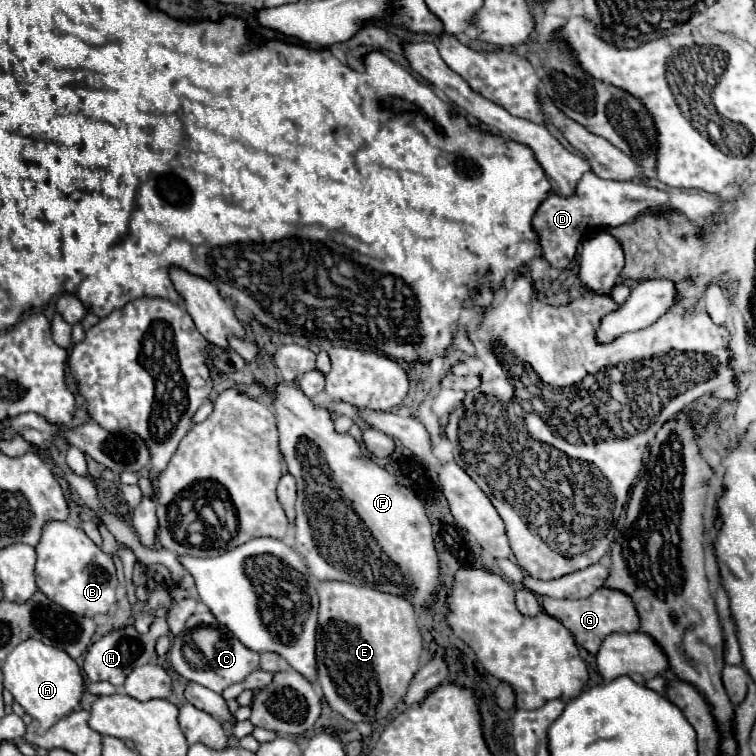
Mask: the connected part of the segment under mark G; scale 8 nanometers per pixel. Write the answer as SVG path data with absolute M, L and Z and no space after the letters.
M599 588L589 598L583 600L555 600L555 598L543 598L543 610L557 618L591 654L597 654L601 642L605 636L613 632L637 632L639 628L639 616L635 612L635 604L631 604L631 598L625 592L611 590L611 588Z

